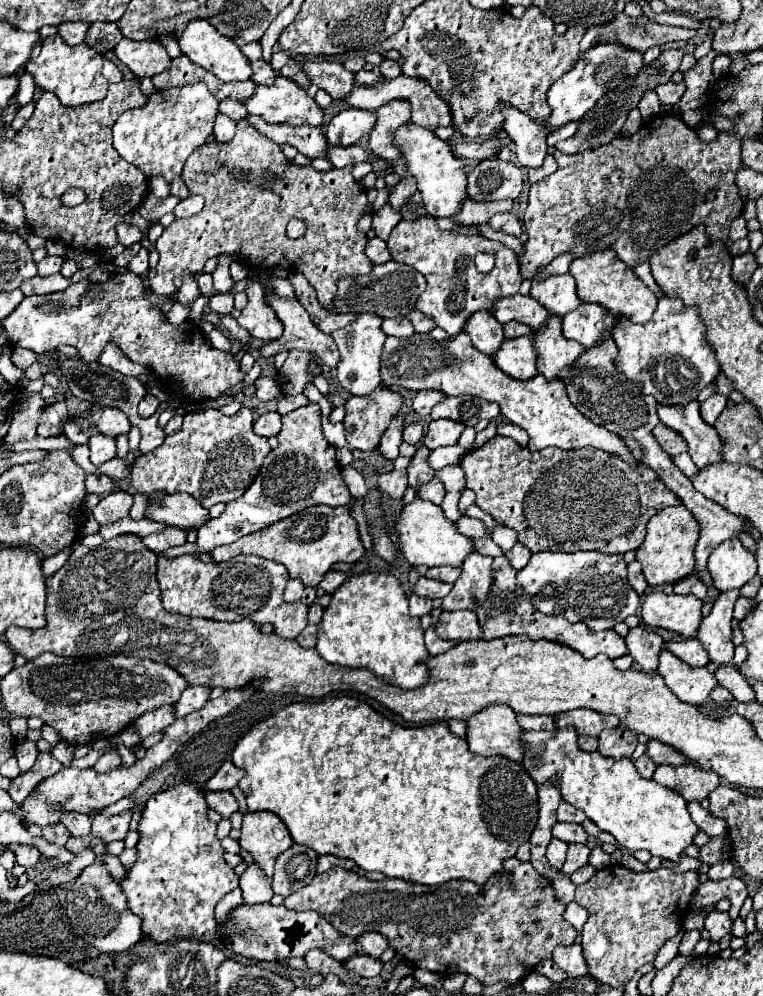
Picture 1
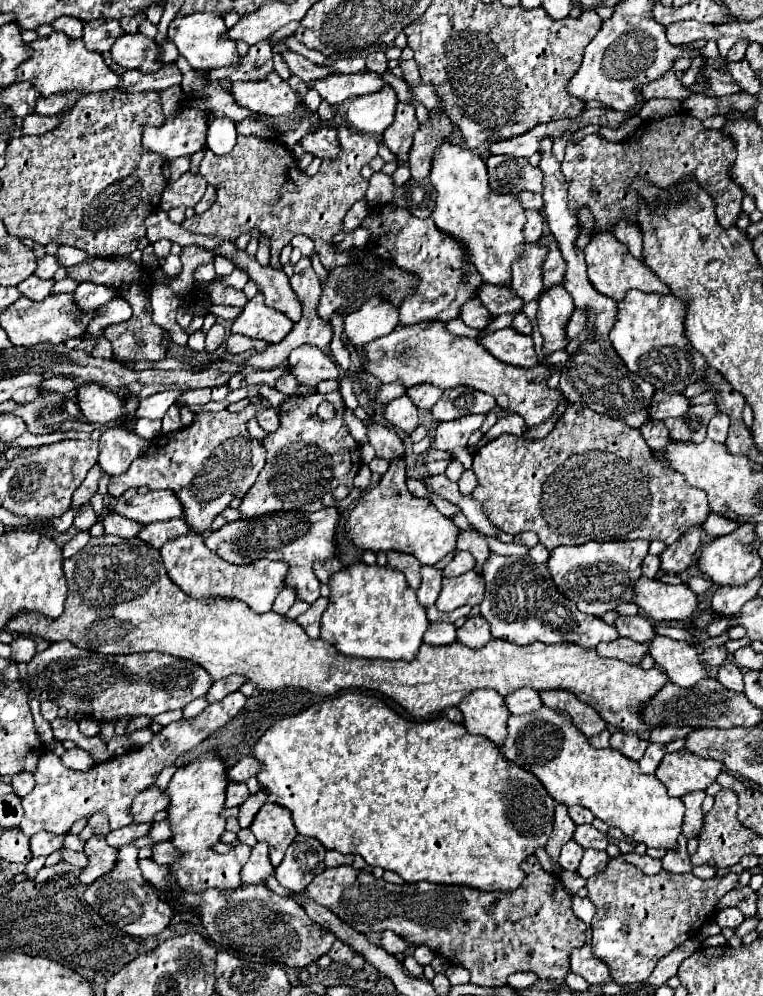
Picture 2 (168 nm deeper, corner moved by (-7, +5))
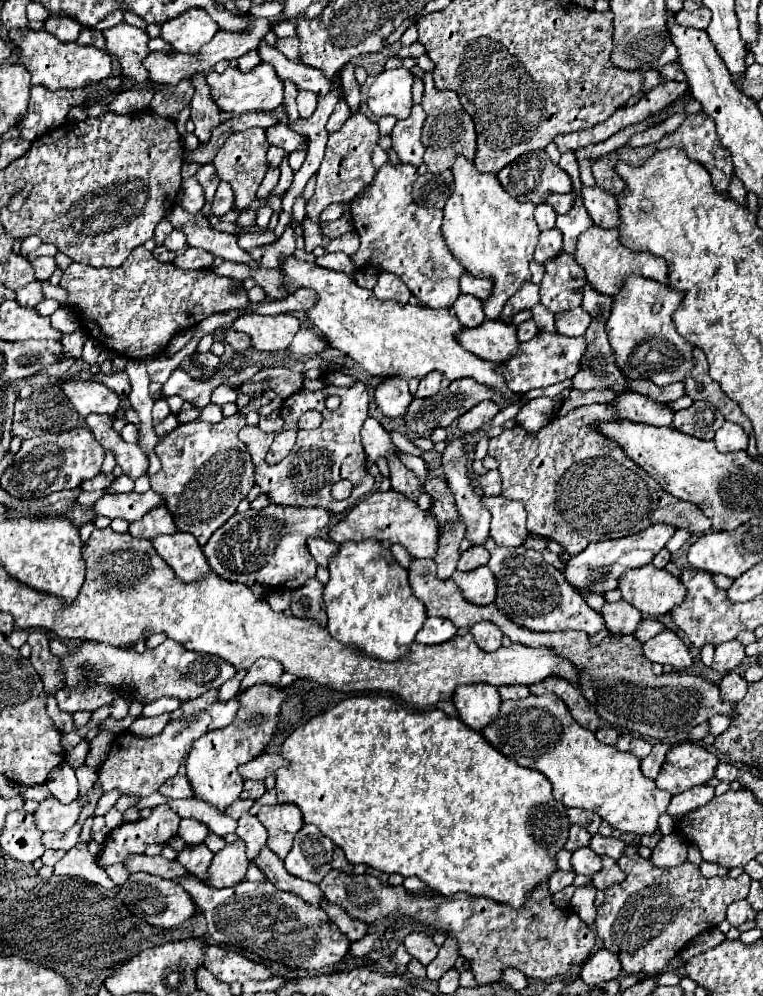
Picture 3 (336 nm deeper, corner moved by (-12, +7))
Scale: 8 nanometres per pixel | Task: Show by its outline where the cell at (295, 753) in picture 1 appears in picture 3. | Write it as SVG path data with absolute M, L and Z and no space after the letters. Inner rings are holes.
M354 696L332 710L314 716L304 726L296 728L286 742L282 744L280 752L288 762L290 768L280 768L276 772L276 790L278 790L278 802L292 802L302 810L306 824L316 824L324 836L328 836L336 846L340 846L348 858L350 864L366 864L374 870L386 872L386 874L402 874L402 876L416 876L422 882L426 882L432 890L440 892L442 896L454 896L458 892L466 892L472 896L486 896L500 904L510 904L516 910L524 906L526 896L546 882L558 868L556 868L556 854L564 848L570 822L566 816L566 806L558 804L552 796L552 786L544 774L538 774L538 770L526 770L518 766L516 762L506 760L498 750L494 750L480 732L474 732L472 728L464 726L462 720L446 716L442 710L430 710L430 712L412 712L408 708L402 708L390 698L382 696Z

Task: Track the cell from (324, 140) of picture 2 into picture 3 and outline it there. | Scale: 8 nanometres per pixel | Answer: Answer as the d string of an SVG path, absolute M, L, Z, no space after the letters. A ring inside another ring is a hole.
M276 124L266 130L266 140L270 146L280 146L288 154L304 144L304 138L288 128L288 124Z

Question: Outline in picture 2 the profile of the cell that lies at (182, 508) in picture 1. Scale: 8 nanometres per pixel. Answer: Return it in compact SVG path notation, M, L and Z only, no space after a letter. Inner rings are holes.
M169 490L137 494L135 498L131 498L127 502L121 498L115 498L115 500L111 500L109 510L119 512L121 516L141 522L141 524L183 518L181 500L177 500L175 492L169 492Z

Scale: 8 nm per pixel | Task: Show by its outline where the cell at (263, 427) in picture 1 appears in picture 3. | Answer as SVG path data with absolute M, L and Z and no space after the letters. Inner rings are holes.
M272 412L270 416L262 418L258 422L258 428L264 430L264 432L280 432L282 430L282 416L280 416L280 412Z

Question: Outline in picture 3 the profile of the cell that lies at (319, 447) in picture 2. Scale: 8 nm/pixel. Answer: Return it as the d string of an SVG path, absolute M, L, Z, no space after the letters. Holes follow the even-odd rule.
M358 380L352 386L332 386L328 384L326 388L318 392L310 392L306 388L294 392L290 398L284 400L280 414L284 418L284 428L298 428L298 418L308 412L308 410L318 410L324 414L324 422L316 430L298 430L298 440L292 448L292 452L278 464L270 466L266 464L266 454L270 444L274 442L274 434L262 432L258 426L244 426L238 434L238 438L248 446L252 462L254 462L254 476L256 484L264 494L270 496L272 504L286 504L286 506L318 506L328 512L340 514L348 508L354 508L366 494L370 494L374 486L374 476L368 474L366 470L366 454L360 442L360 430L364 420L368 418L368 392L366 386ZM336 394L342 398L342 404L338 410L328 410L324 406L324 398ZM338 480L350 480L352 482L352 494L348 500L334 500L330 494L332 484Z

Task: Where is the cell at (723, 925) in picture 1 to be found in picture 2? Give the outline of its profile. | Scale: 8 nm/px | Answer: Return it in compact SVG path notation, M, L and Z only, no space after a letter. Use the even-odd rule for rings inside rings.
M725 908L725 910L719 910L715 916L715 922L721 928L737 928L743 920L745 920L745 916L741 914L739 908Z

